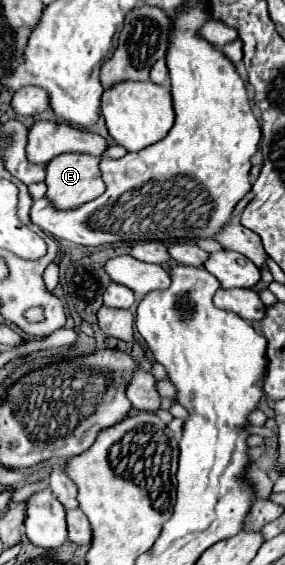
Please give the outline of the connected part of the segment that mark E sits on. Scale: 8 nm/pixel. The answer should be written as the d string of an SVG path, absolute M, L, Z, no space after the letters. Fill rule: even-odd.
M63 153L47 165L47 197L59 209L79 207L105 191L99 171L101 157Z

